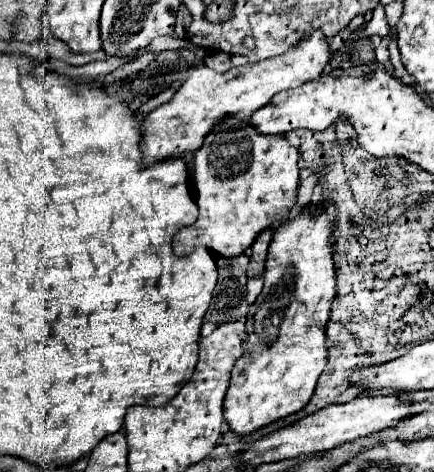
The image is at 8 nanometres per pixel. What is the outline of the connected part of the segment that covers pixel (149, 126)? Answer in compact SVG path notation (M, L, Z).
M313 31L311 35L303 37L303 41L299 41L279 57L269 57L267 61L231 67L225 73L215 73L203 63L203 59L199 59L197 65L191 67L189 79L177 89L175 97L145 117L141 141L143 165L169 157L181 157L185 153L195 153L201 147L203 137L213 129L213 125L221 117L243 115L249 119L255 111L267 105L267 101L271 101L275 93L317 79L323 73L329 59L331 47L321 31Z

